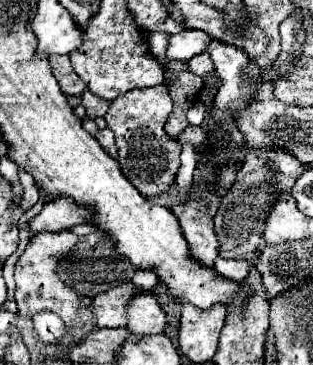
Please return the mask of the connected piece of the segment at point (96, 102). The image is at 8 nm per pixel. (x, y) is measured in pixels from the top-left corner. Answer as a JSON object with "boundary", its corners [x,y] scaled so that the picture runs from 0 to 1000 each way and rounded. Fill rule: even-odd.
{"boundary":[[[272,244],[265,260],[259,260],[259,282],[272,288],[272,299],[278,299],[278,321],[284,321],[284,326],[329,321],[329,315],[342,310],[348,288],[355,288],[355,282],[342,282],[342,277],[316,271],[310,260],[291,260],[291,249],[278,249],[278,244]]]}

